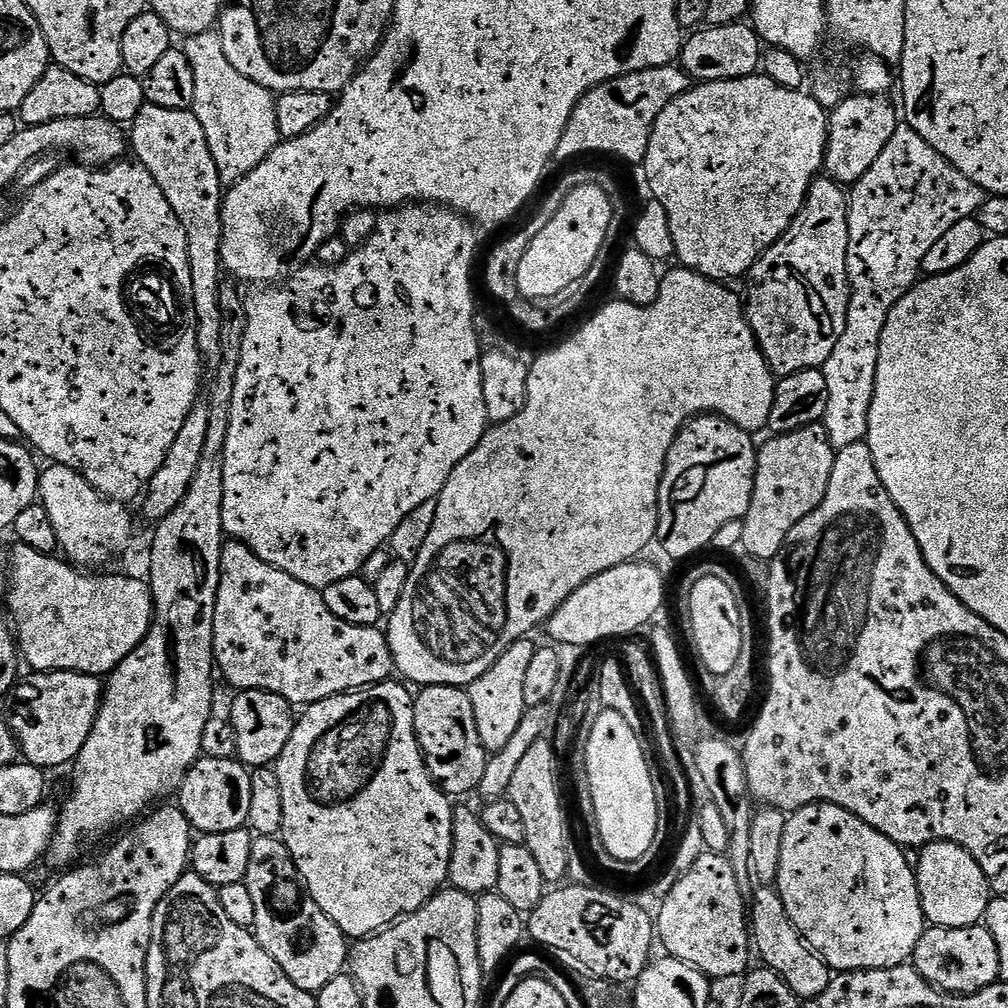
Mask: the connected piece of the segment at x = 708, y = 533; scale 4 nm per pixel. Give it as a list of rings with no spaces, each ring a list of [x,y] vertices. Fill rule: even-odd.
[[[715,414],[688,421],[670,446],[660,483],[660,521],[656,540],[675,562],[711,545],[728,524],[743,521],[750,510],[758,444],[753,433]]]

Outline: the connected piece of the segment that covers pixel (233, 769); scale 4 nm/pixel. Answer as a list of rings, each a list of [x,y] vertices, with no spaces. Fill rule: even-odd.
[[[208,756],[196,761],[178,789],[179,808],[192,823],[197,833],[229,832],[245,827],[250,814],[251,771],[239,759],[223,760],[220,756]]]

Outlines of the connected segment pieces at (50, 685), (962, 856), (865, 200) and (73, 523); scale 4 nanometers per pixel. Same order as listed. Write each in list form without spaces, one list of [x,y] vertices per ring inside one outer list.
[[[32,672],[15,685],[14,696],[21,700],[13,712],[10,712],[12,733],[20,744],[23,759],[43,770],[71,765],[76,755],[86,746],[86,738],[90,738],[90,730],[98,718],[102,699],[102,680],[98,676],[87,676],[81,672]]]
[[[949,840],[925,844],[917,856],[914,867],[925,921],[933,928],[977,927],[994,895],[982,866],[966,849]]]
[[[900,122],[897,132],[882,154],[875,159],[873,166],[862,178],[851,185],[848,196],[848,284],[852,293],[848,299],[846,314],[846,330],[842,330],[842,338],[838,338],[838,346],[834,346],[834,354],[822,369],[826,378],[828,401],[826,414],[822,421],[826,434],[833,448],[839,450],[846,446],[861,443],[867,437],[870,422],[870,402],[874,398],[874,382],[878,374],[878,346],[882,338],[882,326],[886,326],[886,318],[890,310],[911,290],[921,275],[920,263],[929,253],[930,246],[963,219],[976,216],[984,205],[986,194],[962,170],[954,170],[922,134],[918,134],[907,122]]]
[[[49,463],[40,474],[39,503],[43,504],[46,514],[50,514],[50,523],[54,526],[54,534],[59,551],[71,563],[77,566],[92,566],[88,564],[104,564],[115,556],[120,556],[132,544],[132,516],[125,505],[119,500],[105,498],[91,482],[84,477],[83,472],[68,468],[65,464]]]

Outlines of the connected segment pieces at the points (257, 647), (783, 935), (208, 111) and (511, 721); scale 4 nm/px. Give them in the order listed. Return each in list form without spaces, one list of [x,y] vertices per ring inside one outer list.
[[[229,539],[222,550],[212,654],[219,675],[220,672],[224,675],[232,690],[266,690],[286,698],[293,706],[319,706],[341,694],[379,686],[394,672],[388,637],[379,627],[342,622],[342,618],[330,614],[321,589],[306,586],[306,582],[298,582],[298,578],[286,574],[286,570],[262,562],[241,540],[233,539]]]
[[[757,887],[750,897],[750,940],[764,959],[761,960],[763,967],[774,970],[800,1001],[813,1000],[830,986],[833,969],[804,941],[794,922],[790,922],[790,914],[786,914],[786,906],[775,887]]]
[[[219,31],[187,37],[182,47],[186,58],[190,58],[190,66],[194,66],[194,102],[190,111],[202,122],[202,130],[206,130],[206,146],[214,154],[221,185],[234,185],[281,143],[276,96],[231,64],[226,50],[222,50]]]
[[[525,638],[514,642],[482,678],[467,685],[466,691],[470,702],[474,706],[474,722],[478,722],[478,734],[482,738],[482,746],[489,754],[501,752],[510,742],[511,736],[518,730],[518,722],[522,722],[526,707],[523,702],[523,687],[525,685],[526,670],[534,659],[537,650],[537,641]]]

